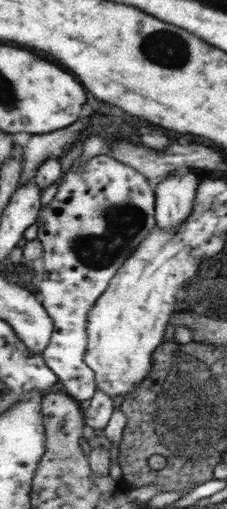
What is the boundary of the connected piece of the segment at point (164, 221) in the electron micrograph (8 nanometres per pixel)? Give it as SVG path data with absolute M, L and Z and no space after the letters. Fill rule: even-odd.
M169 173L156 188L154 216L156 227L176 230L191 215L197 189L197 177L193 173Z

